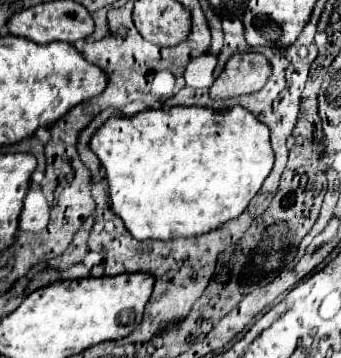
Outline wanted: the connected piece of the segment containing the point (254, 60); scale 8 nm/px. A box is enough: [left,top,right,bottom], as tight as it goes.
[210,52,272,100]

